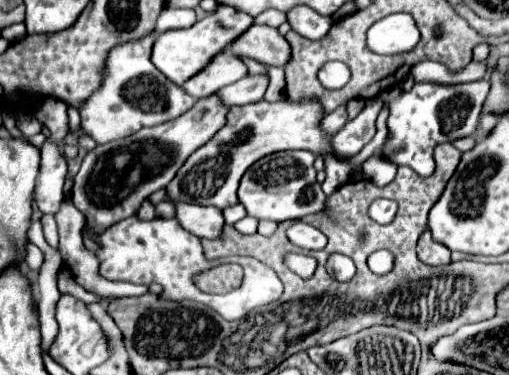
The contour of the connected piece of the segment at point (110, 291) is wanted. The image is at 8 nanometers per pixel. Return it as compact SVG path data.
M64 199L58 213L54 215L56 217L56 223L58 223L58 233L60 233L60 253L62 253L62 259L64 263L70 267L74 279L78 285L82 285L86 291L102 297L102 299L108 299L108 297L136 297L136 295L144 295L148 293L148 287L146 285L134 285L134 283L122 283L122 281L110 281L110 279L104 279L98 275L98 259L96 255L92 253L86 253L84 245L82 245L82 229L84 229L84 215L72 205L72 201Z

